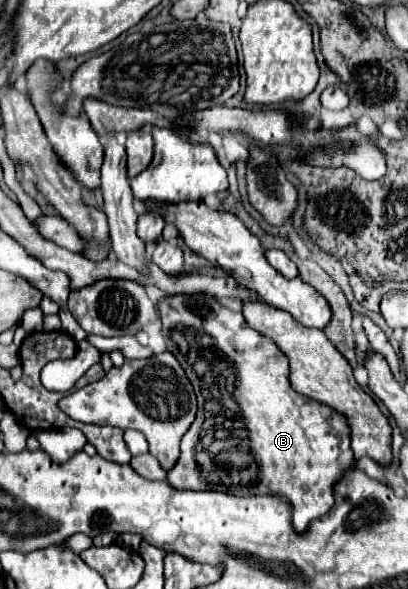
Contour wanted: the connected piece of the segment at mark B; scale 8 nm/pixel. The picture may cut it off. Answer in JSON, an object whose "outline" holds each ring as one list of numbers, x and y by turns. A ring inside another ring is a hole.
{"outline":[[187,294,159,300,159,312,163,322,161,334,167,342,167,350,171,350,171,354,183,366,199,402,197,418,181,440,181,458,169,472,167,480,175,484,175,488,215,490,235,496,283,496,293,508,291,520,295,532,305,534,309,524,325,516,335,504,333,486,343,478,343,472,355,468,355,456,351,450,351,436,345,416,295,392,289,384,289,364,283,352,279,352,271,340,259,336,259,332,255,332,245,322,241,312,233,312,221,306,215,298,209,300,205,296],[205,354,225,356,225,360,233,364,235,372,213,370,211,356,205,358],[245,430,251,444,245,444]]}

